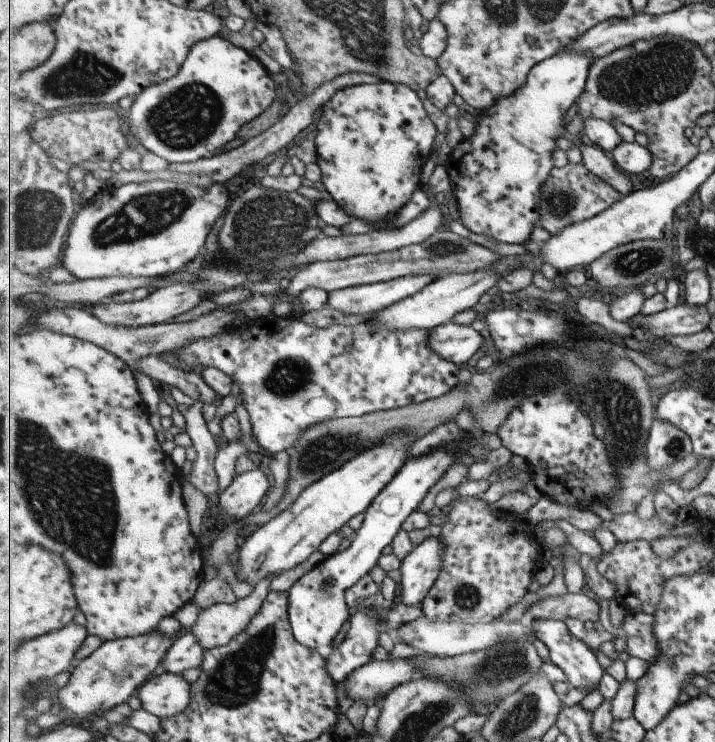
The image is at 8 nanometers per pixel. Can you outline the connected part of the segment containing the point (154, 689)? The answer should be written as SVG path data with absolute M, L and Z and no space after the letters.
M159 671L138 689L137 696L145 711L168 719L189 708L191 686L181 674Z

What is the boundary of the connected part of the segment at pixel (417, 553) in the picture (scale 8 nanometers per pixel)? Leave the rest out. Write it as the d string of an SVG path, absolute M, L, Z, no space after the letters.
M429 536L402 560L400 600L403 603L409 606L423 603L442 573L445 550L440 536Z

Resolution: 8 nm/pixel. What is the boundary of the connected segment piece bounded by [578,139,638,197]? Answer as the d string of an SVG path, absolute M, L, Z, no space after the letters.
M584 141L578 146L582 153L582 163L593 173L595 176L603 179L603 182L611 184L619 194L627 196L627 194L633 194L638 188L633 187L631 180L622 174L621 171L615 168L616 164L613 164L613 160L603 152L600 148L590 145L590 142Z

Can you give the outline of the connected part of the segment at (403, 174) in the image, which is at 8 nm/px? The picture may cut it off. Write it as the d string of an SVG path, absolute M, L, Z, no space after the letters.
M381 80L377 84L362 84L339 90L329 104L323 106L317 129L314 136L319 152L317 164L322 172L319 186L326 189L351 218L360 218L373 224L391 220L413 198L417 188L422 186L423 169L433 154L435 138L439 134L415 90L404 84Z

